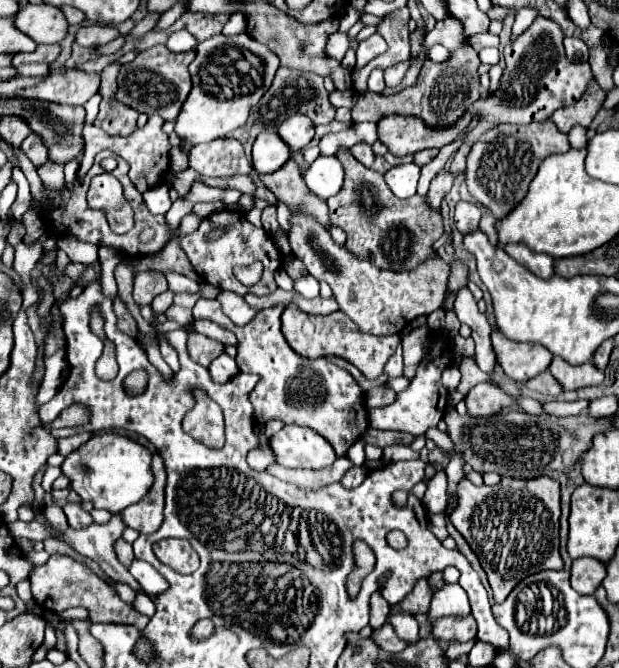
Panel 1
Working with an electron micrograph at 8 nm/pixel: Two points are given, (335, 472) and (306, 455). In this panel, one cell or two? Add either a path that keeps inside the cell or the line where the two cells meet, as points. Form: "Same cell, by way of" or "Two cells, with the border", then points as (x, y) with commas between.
Two cells, with the border (276, 463), (292, 469), (322, 470), (334, 464), (338, 457)

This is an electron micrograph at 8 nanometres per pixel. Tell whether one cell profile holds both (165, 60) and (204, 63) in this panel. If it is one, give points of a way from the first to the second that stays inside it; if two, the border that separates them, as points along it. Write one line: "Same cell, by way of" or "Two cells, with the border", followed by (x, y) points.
Two cells, with the border (174, 121), (179, 115), (181, 106), (185, 103), (192, 88), (188, 67), (195, 59), (195, 50)

